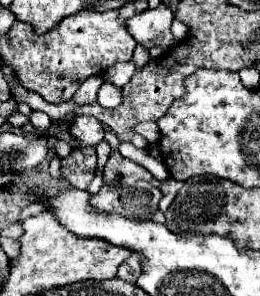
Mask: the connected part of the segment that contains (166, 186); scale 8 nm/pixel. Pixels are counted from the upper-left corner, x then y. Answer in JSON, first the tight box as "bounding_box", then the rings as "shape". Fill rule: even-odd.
{"bounding_box":[159,177,184,213],"shape":[[[167,177],[167,179],[163,179],[163,181],[161,181],[161,191],[163,191],[163,201],[159,203],[159,205],[161,205],[159,209],[161,209],[163,213],[165,213],[167,209],[169,209],[169,205],[171,205],[171,203],[173,203],[173,199],[177,197],[177,191],[179,191],[179,189],[181,189],[183,185],[184,182],[177,181],[173,179],[173,177]]]}

